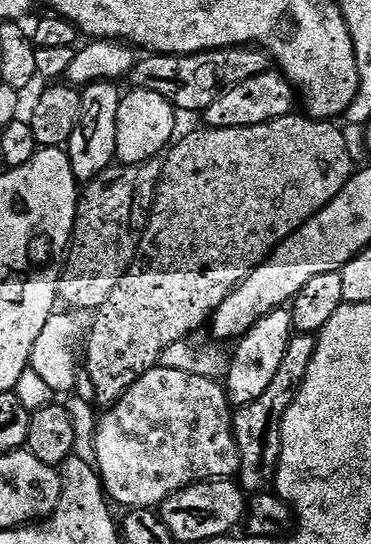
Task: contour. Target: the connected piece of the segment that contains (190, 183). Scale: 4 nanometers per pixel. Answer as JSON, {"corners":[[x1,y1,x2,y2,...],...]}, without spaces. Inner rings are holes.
{"corners":[[299,114,283,115,277,119,266,121,262,125,250,125,242,129,218,129,205,126,204,131,190,132,180,144,177,142,167,152,168,160,165,161,164,172,160,175,160,184,157,187,155,184,154,187,154,198,151,200,150,214,142,232,138,257,133,259,132,266,118,281,118,285,114,285,114,293,110,293,108,300,95,312,96,320,93,321,92,332,88,335,88,379,92,382,93,389,96,390,97,400,95,399,95,402,97,404,100,402,104,403,103,405,111,405,118,402,124,392,130,390,134,385,134,381,138,381,157,366,164,349,176,342,187,340,190,336,188,334,198,330,203,323,205,326,209,322,212,312,220,307,230,292,254,268,260,266,281,243,285,243,302,224,313,219,327,203,334,201,334,197,338,197,340,190,352,178,354,174,352,151,348,148,347,137,335,127,337,124]]}

